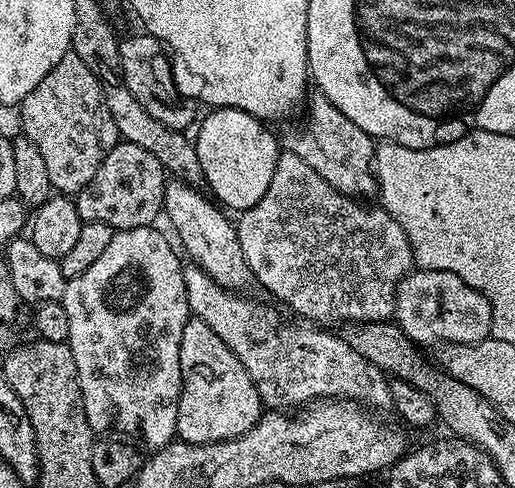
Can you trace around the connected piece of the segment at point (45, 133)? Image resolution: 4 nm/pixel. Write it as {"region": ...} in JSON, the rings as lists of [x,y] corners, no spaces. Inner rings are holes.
{"region":[[[71,49],[18,104],[19,111],[20,127],[24,130],[21,131],[23,138],[34,141],[34,145],[38,145],[38,153],[42,153],[42,162],[46,164],[46,174],[50,176],[53,192],[65,197],[75,197],[80,194],[81,189],[90,185],[94,173],[98,173],[98,165],[106,161],[110,149],[114,149],[118,142],[114,117],[110,117],[110,109],[106,109],[106,101],[102,97],[98,77],[94,77],[94,73],[86,69],[82,57],[78,57]]]}

